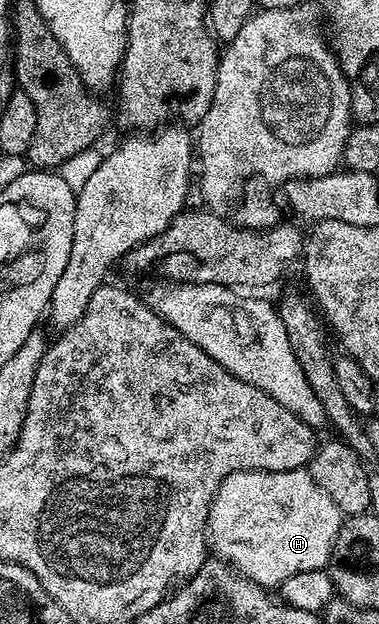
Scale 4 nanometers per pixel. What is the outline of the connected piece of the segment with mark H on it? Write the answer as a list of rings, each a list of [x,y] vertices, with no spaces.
[[[307,468],[284,472],[234,472],[221,482],[207,509],[209,548],[240,576],[271,590],[305,570],[326,569],[344,514],[313,482]]]

